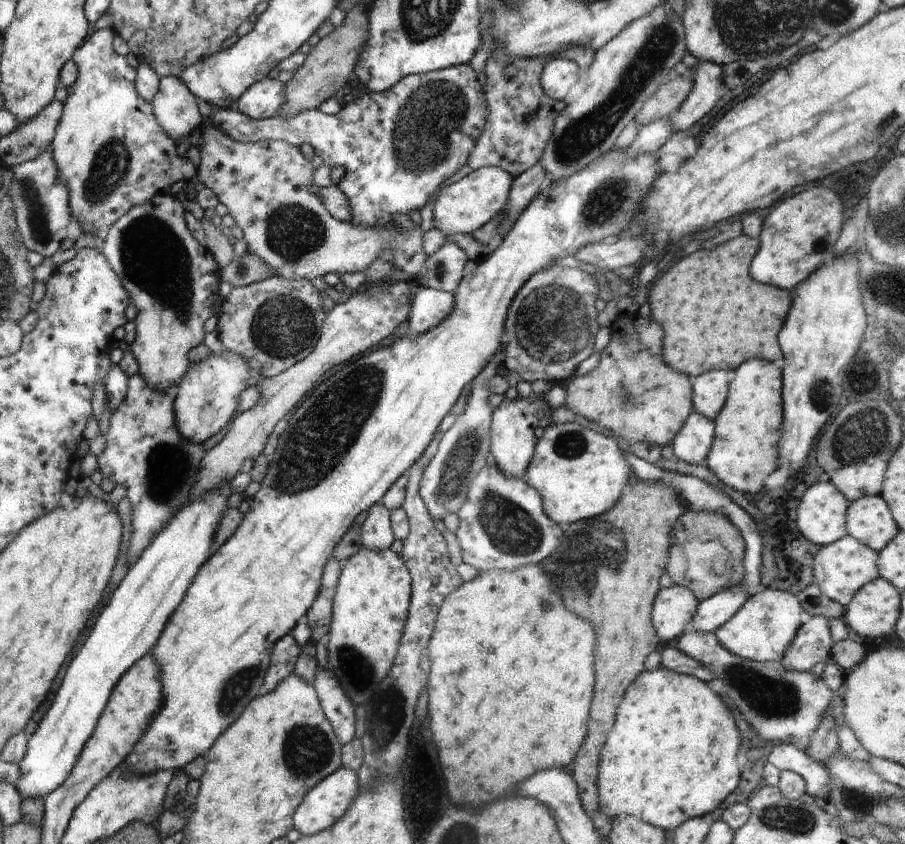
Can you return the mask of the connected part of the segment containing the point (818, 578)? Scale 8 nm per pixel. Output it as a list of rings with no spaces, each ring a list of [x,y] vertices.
[[[847,534],[832,544],[820,547],[815,554],[813,562],[815,584],[830,600],[846,607],[860,588],[879,577],[878,557],[875,550]]]

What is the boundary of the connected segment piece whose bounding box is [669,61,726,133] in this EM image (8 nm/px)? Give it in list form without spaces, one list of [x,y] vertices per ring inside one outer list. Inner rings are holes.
[[[710,61],[699,62],[693,72],[693,85],[688,96],[678,112],[669,118],[671,130],[674,133],[688,131],[714,108],[724,88],[723,68]]]

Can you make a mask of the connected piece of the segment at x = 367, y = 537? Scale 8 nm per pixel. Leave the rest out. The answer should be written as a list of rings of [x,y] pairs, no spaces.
[[[382,503],[372,505],[368,511],[368,517],[360,527],[361,545],[371,551],[390,549],[395,540],[391,512]]]

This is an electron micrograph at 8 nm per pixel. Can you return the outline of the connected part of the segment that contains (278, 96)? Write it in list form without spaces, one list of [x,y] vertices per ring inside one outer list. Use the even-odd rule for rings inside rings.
[[[266,77],[252,84],[235,106],[253,119],[267,119],[280,111],[285,102],[285,92],[285,84],[278,78]]]

